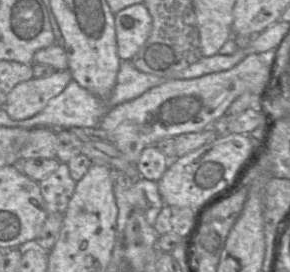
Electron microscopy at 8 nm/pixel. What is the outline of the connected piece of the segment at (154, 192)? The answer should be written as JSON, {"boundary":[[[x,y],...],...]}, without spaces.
{"boundary":[[[141,177],[134,179],[129,188],[121,188],[114,183],[113,192],[118,208],[116,234],[124,234],[127,219],[134,209],[141,209],[147,222],[154,226],[159,213],[165,206],[159,193],[158,181]]]}

